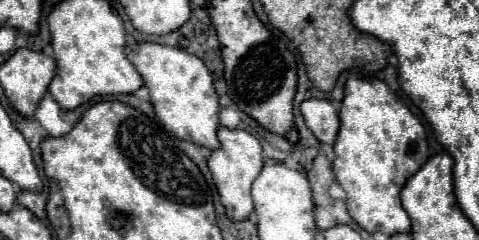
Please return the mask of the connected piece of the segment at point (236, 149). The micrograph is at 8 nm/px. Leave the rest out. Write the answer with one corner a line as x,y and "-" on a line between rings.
218,128
218,140
220,140
220,148
212,150
208,156
210,174
220,194
220,202
226,208
226,214
232,220
246,220
254,208
250,198
250,186
262,170
260,142
246,130
230,130
230,128

